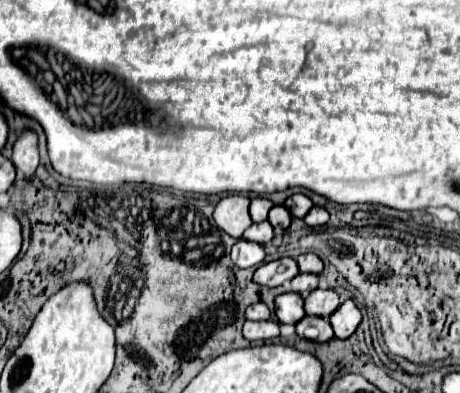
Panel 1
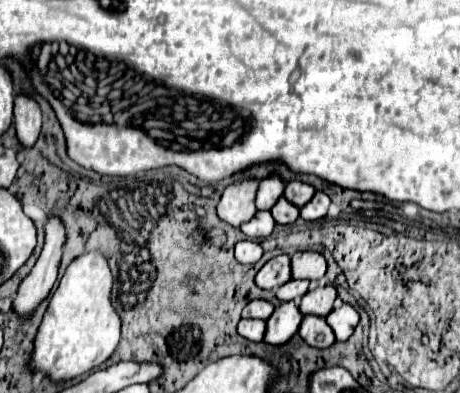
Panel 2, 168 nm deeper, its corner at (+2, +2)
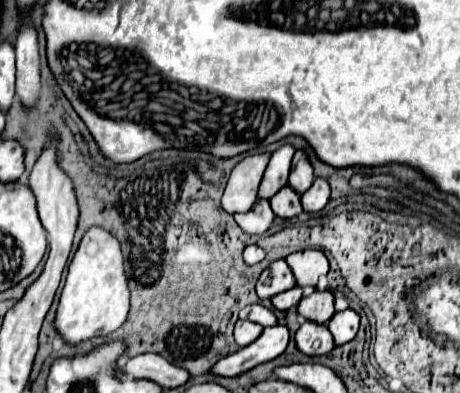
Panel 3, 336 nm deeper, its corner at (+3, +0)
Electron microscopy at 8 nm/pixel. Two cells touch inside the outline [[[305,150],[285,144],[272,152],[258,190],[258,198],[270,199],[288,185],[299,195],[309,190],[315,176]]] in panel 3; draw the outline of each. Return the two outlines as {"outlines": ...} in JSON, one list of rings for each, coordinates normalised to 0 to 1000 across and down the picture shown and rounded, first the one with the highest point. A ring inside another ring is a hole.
{"outlines":[[[[620,366],[591,387],[561,483],[561,504],[587,506],[626,471],[635,402],[643,387],[635,366]]],[[[643,382],[635,402],[635,422],[630,427],[630,443],[626,448],[626,473],[637,478],[650,496],[672,483],[685,448],[680,440],[683,430],[676,422],[672,397],[663,382]]]]}

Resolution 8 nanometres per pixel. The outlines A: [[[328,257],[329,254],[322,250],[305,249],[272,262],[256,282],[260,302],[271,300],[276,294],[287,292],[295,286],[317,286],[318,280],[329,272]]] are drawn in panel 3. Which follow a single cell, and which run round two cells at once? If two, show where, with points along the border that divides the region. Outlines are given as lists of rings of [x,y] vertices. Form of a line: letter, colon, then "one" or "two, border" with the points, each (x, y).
A: two, border (285, 259), (294, 276), (296, 285)

